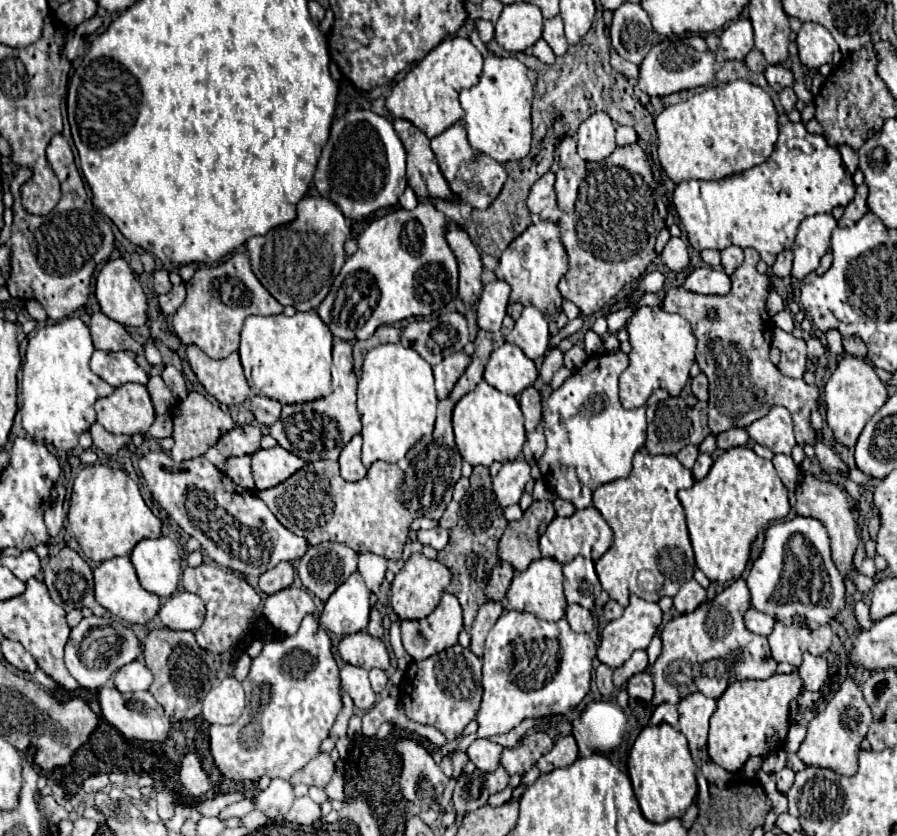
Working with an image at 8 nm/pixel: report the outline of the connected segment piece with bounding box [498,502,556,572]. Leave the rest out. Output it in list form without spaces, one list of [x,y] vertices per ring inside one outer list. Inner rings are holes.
[[[532,502],[524,516],[516,522],[510,522],[504,536],[498,544],[500,560],[508,562],[514,570],[528,568],[534,560],[540,558],[538,538],[546,524],[556,516],[552,502]]]

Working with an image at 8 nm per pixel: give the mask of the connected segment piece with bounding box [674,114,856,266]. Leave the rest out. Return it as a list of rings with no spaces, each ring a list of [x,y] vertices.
[[[786,114],[778,118],[780,124],[780,136],[776,142],[776,148],[772,156],[748,172],[724,178],[722,182],[700,182],[700,180],[688,180],[676,186],[674,190],[674,206],[678,210],[680,222],[688,234],[690,244],[696,250],[712,248],[712,250],[724,250],[728,246],[742,246],[742,248],[756,248],[760,252],[760,258],[772,266],[776,260],[776,254],[780,254],[784,248],[792,248],[796,232],[800,222],[806,216],[814,216],[816,212],[832,212],[836,206],[846,206],[854,200],[854,182],[852,174],[846,170],[842,156],[836,148],[832,148],[824,136],[816,136],[806,132],[804,124],[792,124]]]

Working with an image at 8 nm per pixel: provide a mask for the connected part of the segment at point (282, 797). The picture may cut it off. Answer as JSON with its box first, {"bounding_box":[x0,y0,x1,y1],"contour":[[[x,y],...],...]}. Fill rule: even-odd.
{"bounding_box":[254,778,294,816],"contour":[[[274,778],[268,786],[268,790],[262,790],[254,800],[256,800],[256,808],[270,814],[270,816],[276,816],[280,812],[286,812],[290,810],[292,802],[294,802],[294,790],[290,786],[288,780],[282,780],[282,778]]]}

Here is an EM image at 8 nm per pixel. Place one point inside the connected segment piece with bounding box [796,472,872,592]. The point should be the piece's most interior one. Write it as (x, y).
(824, 500)

